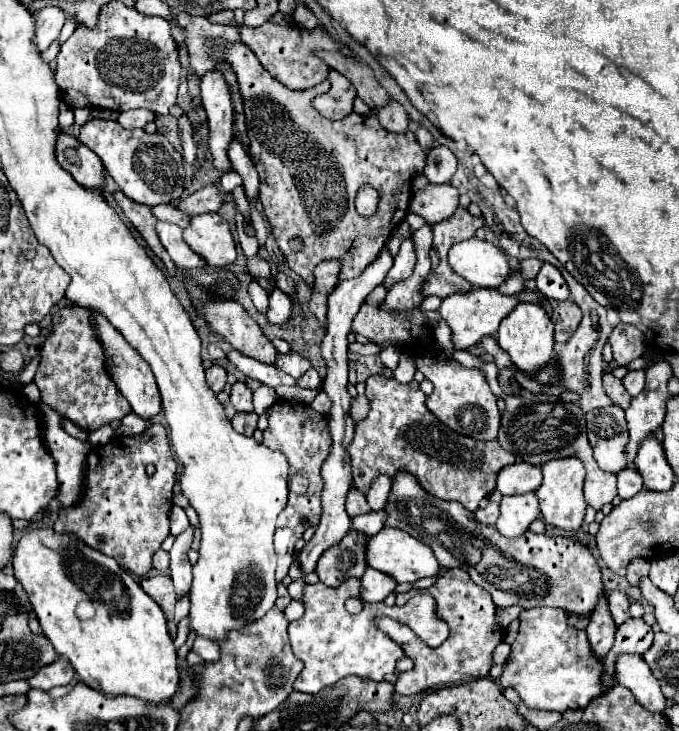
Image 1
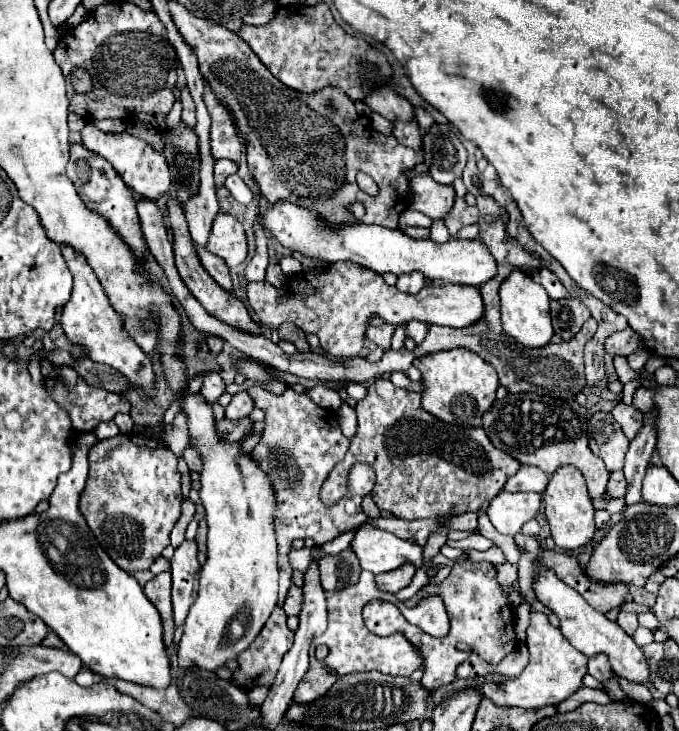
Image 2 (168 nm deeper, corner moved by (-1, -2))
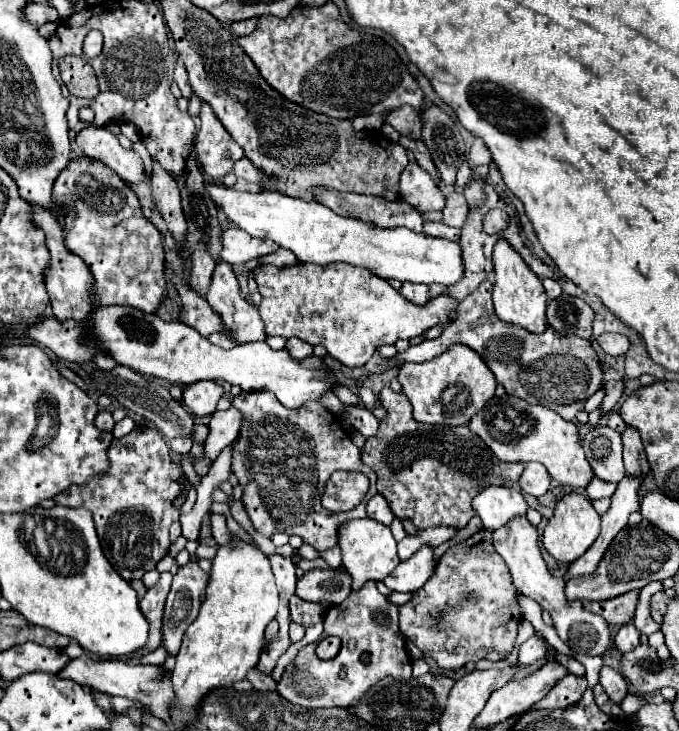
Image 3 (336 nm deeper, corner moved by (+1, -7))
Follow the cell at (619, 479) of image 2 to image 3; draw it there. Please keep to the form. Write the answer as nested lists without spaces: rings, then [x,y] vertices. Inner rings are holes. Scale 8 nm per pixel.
[[[595,477],[595,479],[591,481],[591,485],[587,485],[585,493],[587,493],[587,497],[589,497],[591,501],[595,501],[595,499],[603,499],[603,497],[613,497],[615,489],[617,489],[617,483],[607,483],[607,481]]]

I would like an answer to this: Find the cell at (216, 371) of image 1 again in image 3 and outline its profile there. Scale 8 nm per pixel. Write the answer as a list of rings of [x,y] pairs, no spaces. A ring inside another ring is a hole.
[[[199,381],[199,383],[189,385],[183,391],[183,403],[197,417],[211,415],[221,397],[223,397],[223,387],[215,381]]]

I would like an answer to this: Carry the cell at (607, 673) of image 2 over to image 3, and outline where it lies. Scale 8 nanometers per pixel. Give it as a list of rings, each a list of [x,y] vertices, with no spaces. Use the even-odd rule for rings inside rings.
[[[603,667],[601,673],[599,673],[599,683],[603,685],[605,693],[611,697],[611,701],[619,703],[625,695],[627,695],[627,681],[621,673],[617,673],[615,669],[611,667]]]

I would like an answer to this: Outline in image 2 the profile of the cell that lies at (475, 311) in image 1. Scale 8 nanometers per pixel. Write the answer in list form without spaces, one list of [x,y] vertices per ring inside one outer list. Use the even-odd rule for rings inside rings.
[[[329,264],[327,268],[301,270],[287,278],[287,288],[283,290],[277,290],[269,282],[249,282],[247,298],[265,326],[279,328],[283,322],[293,322],[305,334],[319,336],[321,348],[335,358],[351,358],[363,350],[371,318],[381,318],[393,326],[421,320],[449,328],[465,328],[483,316],[479,288],[433,282],[419,294],[403,294],[359,264]]]

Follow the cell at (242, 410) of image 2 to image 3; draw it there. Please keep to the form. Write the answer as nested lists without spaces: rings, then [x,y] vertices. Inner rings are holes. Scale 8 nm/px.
[[[229,407],[227,411],[215,411],[209,421],[209,437],[205,441],[205,455],[209,459],[215,459],[229,443],[233,443],[239,435],[243,417],[235,407]]]

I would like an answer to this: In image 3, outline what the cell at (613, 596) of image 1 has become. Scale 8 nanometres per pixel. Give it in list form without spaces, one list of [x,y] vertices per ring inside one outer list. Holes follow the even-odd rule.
[[[627,623],[627,625],[623,625],[623,627],[617,631],[617,635],[615,635],[615,645],[617,645],[617,649],[619,649],[621,653],[627,653],[627,651],[631,651],[633,647],[639,645],[639,637],[641,637],[641,633],[637,631],[637,627],[635,627],[633,623]]]

